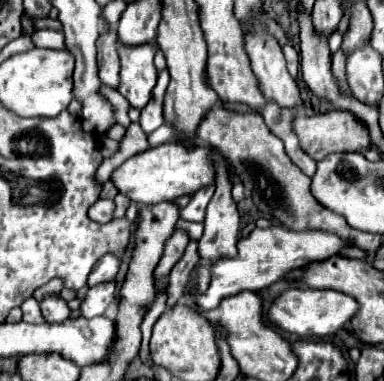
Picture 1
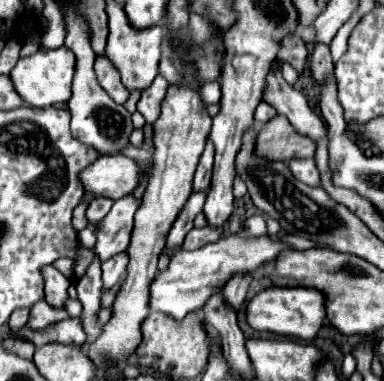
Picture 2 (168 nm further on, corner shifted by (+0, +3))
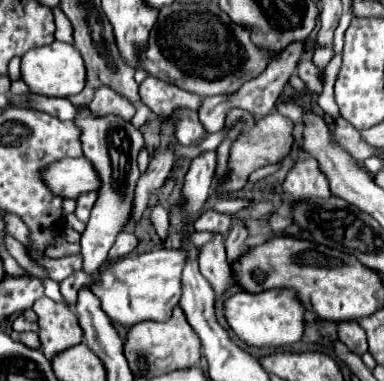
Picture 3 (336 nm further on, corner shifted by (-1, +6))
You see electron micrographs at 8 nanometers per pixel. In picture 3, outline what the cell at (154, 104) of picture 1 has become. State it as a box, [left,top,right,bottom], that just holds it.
[139,76,201,118]

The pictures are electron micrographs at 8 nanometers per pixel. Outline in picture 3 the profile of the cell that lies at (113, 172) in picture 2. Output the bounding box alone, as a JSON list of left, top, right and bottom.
[43,158,101,198]

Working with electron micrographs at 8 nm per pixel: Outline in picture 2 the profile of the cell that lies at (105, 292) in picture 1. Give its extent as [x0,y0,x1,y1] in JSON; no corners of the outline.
[102,251,128,291]

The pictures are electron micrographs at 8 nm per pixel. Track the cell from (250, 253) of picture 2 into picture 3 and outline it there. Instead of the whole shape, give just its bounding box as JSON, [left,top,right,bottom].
[63,248,187,328]

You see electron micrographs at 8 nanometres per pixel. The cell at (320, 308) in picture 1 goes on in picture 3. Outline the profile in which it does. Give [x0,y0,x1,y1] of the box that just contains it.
[225,288,305,346]

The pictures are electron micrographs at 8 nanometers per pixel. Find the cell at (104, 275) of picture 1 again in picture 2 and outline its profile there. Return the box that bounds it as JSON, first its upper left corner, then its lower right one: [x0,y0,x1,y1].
[96,195,140,261]

